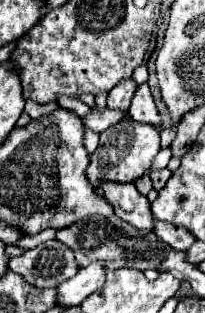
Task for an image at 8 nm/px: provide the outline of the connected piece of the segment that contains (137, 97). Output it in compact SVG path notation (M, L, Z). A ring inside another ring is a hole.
M148 83L138 85L138 89L136 89L134 97L132 97L132 105L128 109L128 115L134 117L134 121L152 123L152 125L160 127L160 115L156 111L156 105L154 105L154 99L152 99Z

